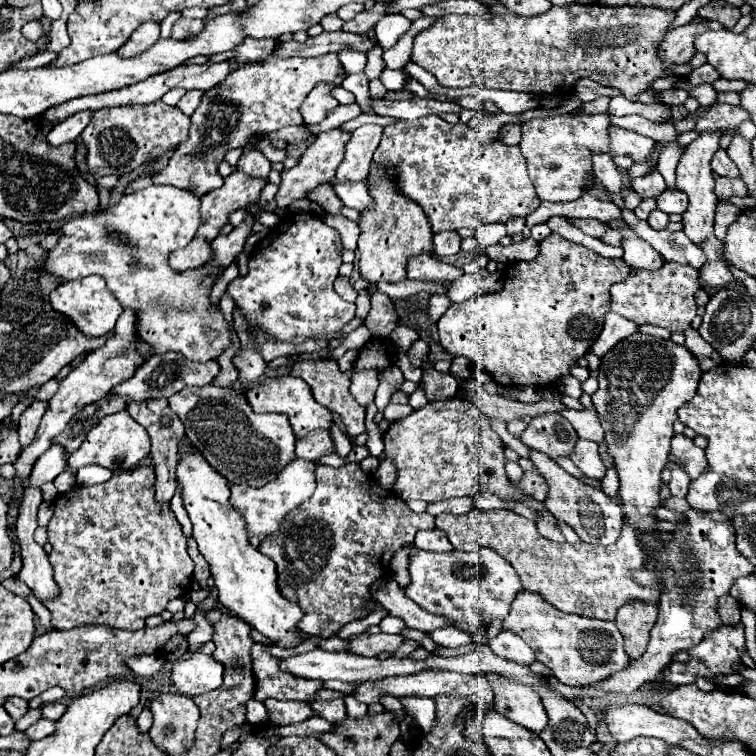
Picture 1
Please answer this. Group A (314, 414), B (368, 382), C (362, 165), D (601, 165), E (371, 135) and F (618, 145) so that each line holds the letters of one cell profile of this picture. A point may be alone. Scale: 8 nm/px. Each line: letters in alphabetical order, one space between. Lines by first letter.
A
B
C E
D
F

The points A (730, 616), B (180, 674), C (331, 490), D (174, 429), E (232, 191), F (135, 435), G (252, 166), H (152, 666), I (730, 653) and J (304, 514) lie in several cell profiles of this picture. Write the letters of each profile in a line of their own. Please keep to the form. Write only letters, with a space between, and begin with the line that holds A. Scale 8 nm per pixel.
A
B
C J
D
E
F
G
H
I

